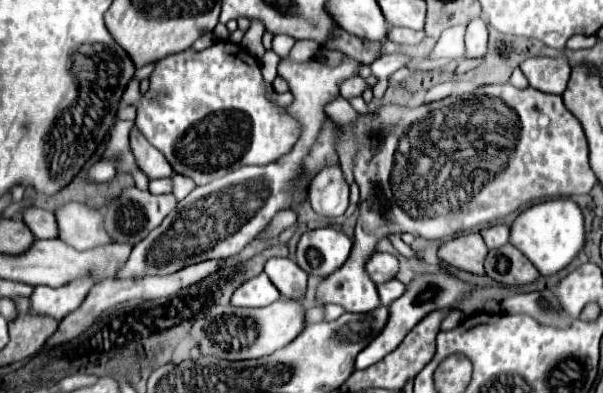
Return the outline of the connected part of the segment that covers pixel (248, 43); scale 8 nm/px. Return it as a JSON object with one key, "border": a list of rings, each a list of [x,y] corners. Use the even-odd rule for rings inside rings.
{"border":[[[250,19],[250,27],[243,36],[241,46],[254,57],[262,57],[266,51],[262,45],[262,35],[264,35],[264,23],[258,19]]]}

